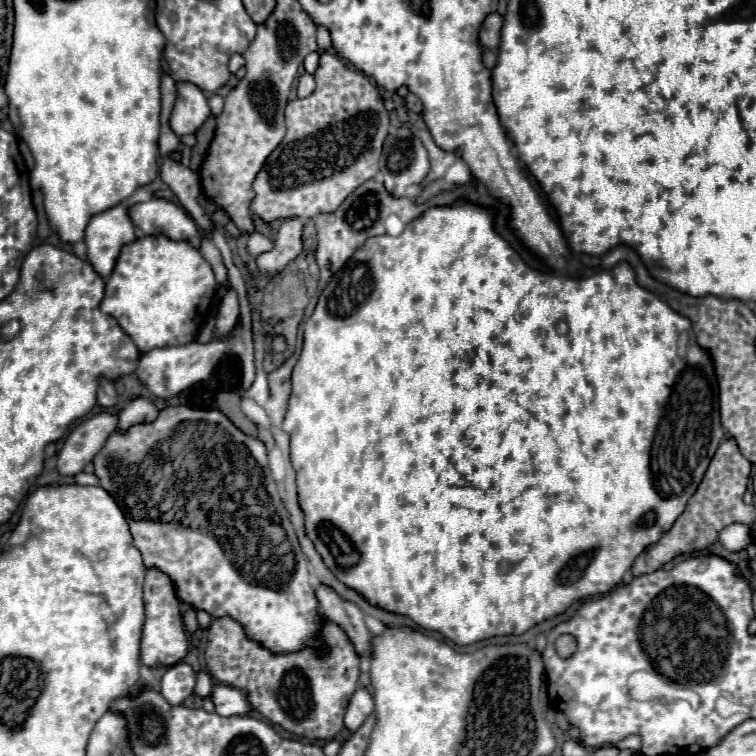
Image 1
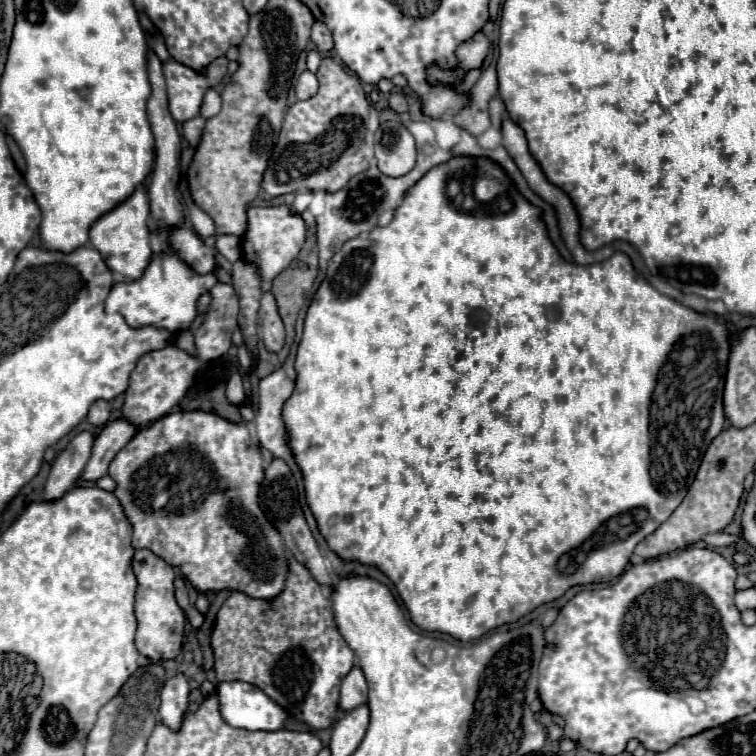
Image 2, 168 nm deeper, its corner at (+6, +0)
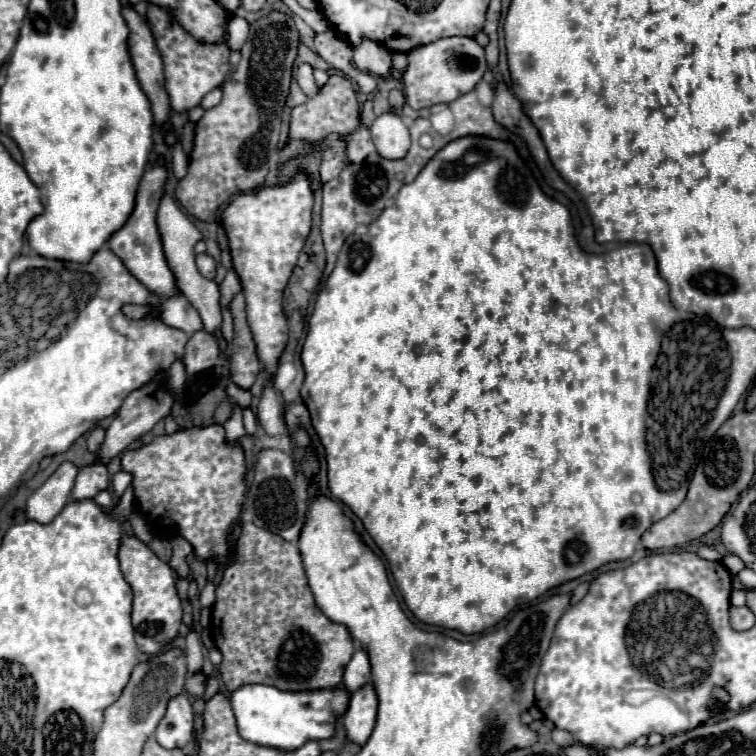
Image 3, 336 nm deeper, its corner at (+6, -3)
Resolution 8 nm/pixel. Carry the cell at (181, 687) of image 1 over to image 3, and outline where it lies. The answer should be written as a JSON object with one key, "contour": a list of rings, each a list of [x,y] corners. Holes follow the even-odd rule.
{"contour":[[[186,694],[170,700],[166,716],[156,728],[156,742],[166,748],[184,748],[192,740],[192,704]]]}

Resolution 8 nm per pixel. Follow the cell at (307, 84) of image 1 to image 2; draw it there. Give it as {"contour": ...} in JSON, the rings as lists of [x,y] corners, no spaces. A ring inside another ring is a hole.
{"contour":[[[304,71],[296,81],[296,97],[298,99],[310,99],[318,91],[316,75],[310,71]]]}

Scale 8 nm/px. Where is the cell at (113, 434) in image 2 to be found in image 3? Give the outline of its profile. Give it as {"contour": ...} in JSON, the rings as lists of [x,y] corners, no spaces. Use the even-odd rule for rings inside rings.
{"contour":[[[90,464],[82,468],[76,476],[76,484],[72,488],[72,500],[94,500],[98,492],[110,488],[110,476],[104,464]]]}

